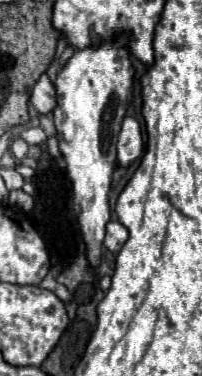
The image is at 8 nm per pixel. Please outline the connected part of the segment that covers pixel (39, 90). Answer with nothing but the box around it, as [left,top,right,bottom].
[31,74,57,114]

